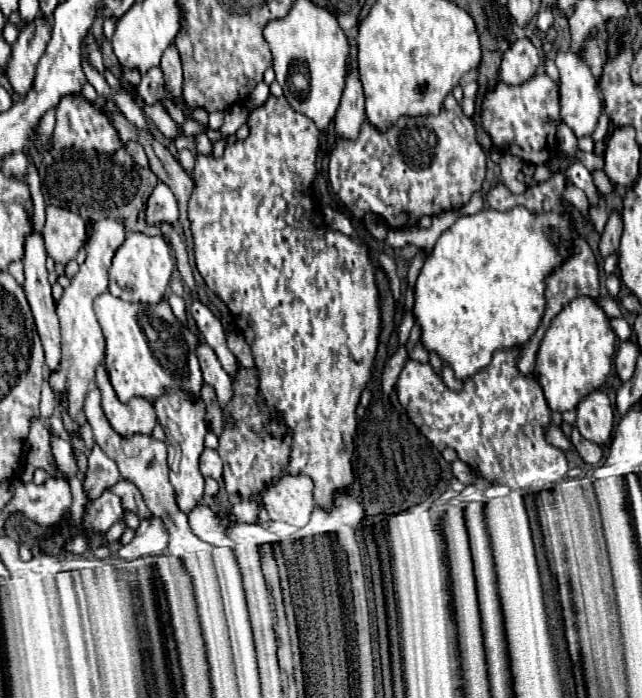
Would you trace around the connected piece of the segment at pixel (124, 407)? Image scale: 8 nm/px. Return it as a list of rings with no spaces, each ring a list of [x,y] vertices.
[[[105,365],[97,367],[97,385],[103,395],[103,411],[111,423],[111,427],[121,437],[131,435],[151,435],[157,425],[157,413],[153,403],[147,399],[131,399],[129,403],[121,403],[113,391],[109,375],[105,373]]]

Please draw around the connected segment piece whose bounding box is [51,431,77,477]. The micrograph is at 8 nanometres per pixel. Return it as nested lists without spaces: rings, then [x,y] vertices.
[[[53,431],[53,437],[51,437],[51,447],[53,447],[53,457],[55,457],[55,463],[57,467],[63,471],[65,477],[71,477],[77,473],[77,463],[75,463],[75,457],[73,457],[73,449],[69,445],[69,441],[61,439],[55,431]]]

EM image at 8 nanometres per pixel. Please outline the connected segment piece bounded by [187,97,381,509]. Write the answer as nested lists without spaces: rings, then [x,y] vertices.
[[[269,97],[269,101],[263,107],[255,109],[249,115],[247,125],[251,129],[249,137],[245,141],[227,145],[225,153],[221,157],[201,155],[197,149],[193,149],[193,153],[195,153],[195,171],[193,171],[195,187],[193,187],[193,193],[189,199],[187,215],[189,215],[189,223],[191,223],[193,243],[195,243],[195,247],[193,247],[195,261],[197,261],[197,269],[201,273],[203,281],[229,307],[237,329],[243,333],[247,345],[251,347],[255,367],[259,371],[259,389],[263,391],[271,413],[279,415],[287,423],[287,427],[293,431],[289,461],[287,461],[283,473],[309,475],[315,483],[315,503],[323,509],[331,509],[333,493],[339,489],[345,489],[353,481],[351,457],[353,457],[353,435],[357,430],[356,408],[359,405],[359,395],[371,377],[371,367],[373,367],[373,359],[375,359],[377,345],[379,345],[381,307],[379,307],[379,291],[377,291],[377,283],[375,283],[377,265],[371,261],[371,255],[373,255],[371,247],[361,237],[353,239],[341,231],[329,229],[323,223],[319,211],[315,209],[315,205],[311,201],[309,187],[313,184],[314,180],[311,178],[314,177],[314,172],[316,177],[317,149],[319,149],[319,131],[313,125],[313,121],[309,121],[305,115],[293,111],[285,97],[281,97],[281,99]]]

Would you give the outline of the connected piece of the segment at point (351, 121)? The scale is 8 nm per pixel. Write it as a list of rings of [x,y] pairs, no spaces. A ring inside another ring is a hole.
[[[353,65],[347,77],[347,87],[343,91],[341,105],[335,115],[337,137],[349,137],[349,139],[357,137],[363,119],[365,119],[365,95],[361,81],[357,77],[357,65]]]

